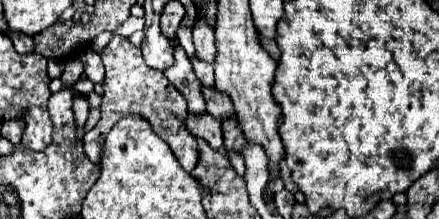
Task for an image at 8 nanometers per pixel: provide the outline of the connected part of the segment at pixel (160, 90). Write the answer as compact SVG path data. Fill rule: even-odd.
M113 35L113 39L107 43L107 47L101 51L101 59L105 65L105 81L103 81L103 103L101 103L101 119L99 123L83 135L83 149L85 155L93 161L99 163L99 153L103 147L103 141L111 127L125 115L129 113L139 113L143 115L153 131L171 145L173 153L177 155L177 161L185 171L193 171L199 155L197 155L197 143L195 139L187 133L181 131L185 127L185 115L187 115L187 101L168 79L162 71L151 69L143 62L140 48L135 47L127 37Z

